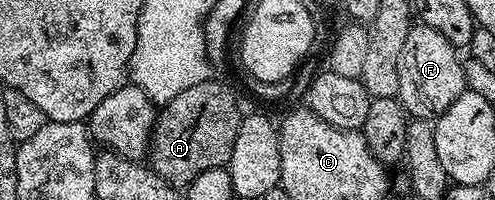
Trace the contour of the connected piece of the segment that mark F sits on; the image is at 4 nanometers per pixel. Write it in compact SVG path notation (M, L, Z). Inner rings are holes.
M423 23L413 24L412 30L406 35L406 43L402 46L402 57L398 63L398 87L400 88L398 100L409 118L435 122L436 118L441 117L450 107L450 103L458 99L458 95L466 92L464 62L461 54L456 53L459 53L457 46L451 45L443 35L438 35L434 27Z

